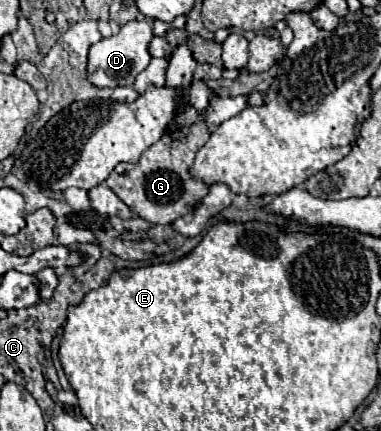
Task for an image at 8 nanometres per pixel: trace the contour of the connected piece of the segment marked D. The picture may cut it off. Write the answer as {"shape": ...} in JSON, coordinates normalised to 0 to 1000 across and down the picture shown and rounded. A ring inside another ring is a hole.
{"shape":[[[383,42],[373,51],[346,46],[315,65],[315,74],[294,88],[268,88],[262,97],[236,107],[226,176],[231,190],[252,204],[304,204],[304,200],[346,200],[352,181],[388,153],[394,121],[388,97],[399,93],[399,46]]]}

